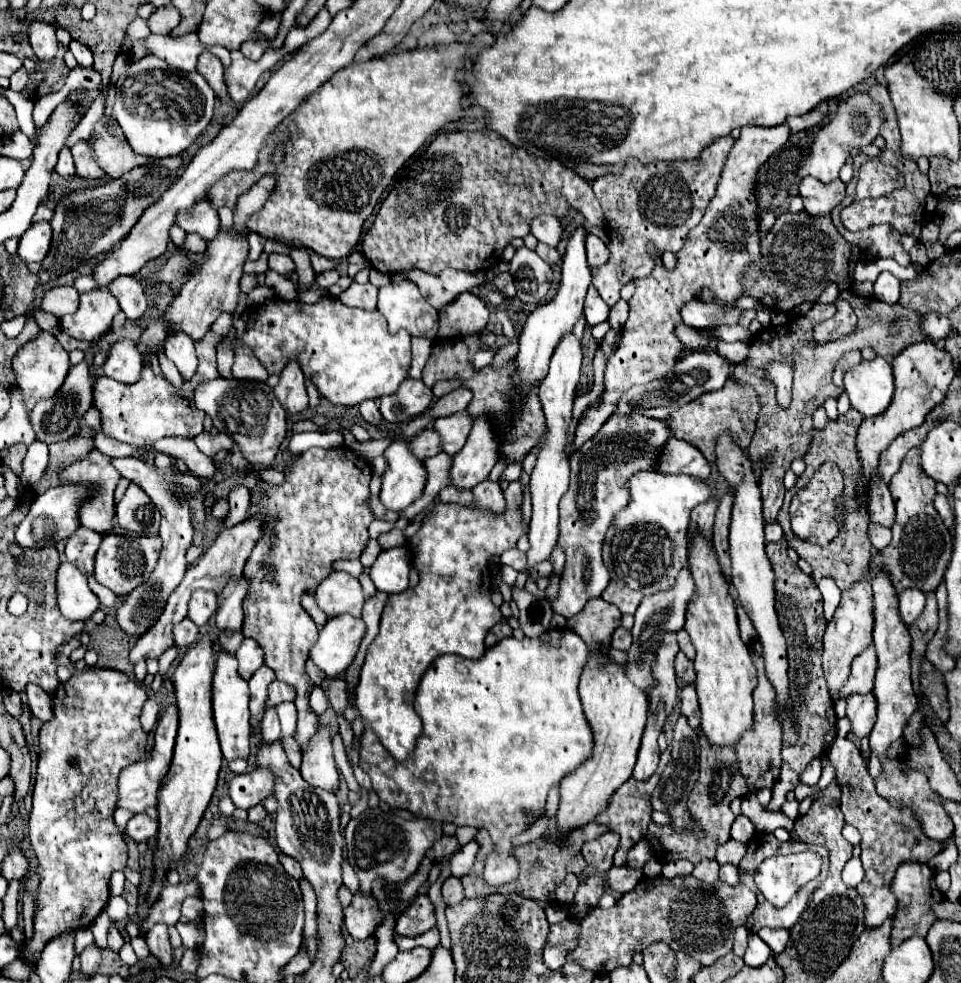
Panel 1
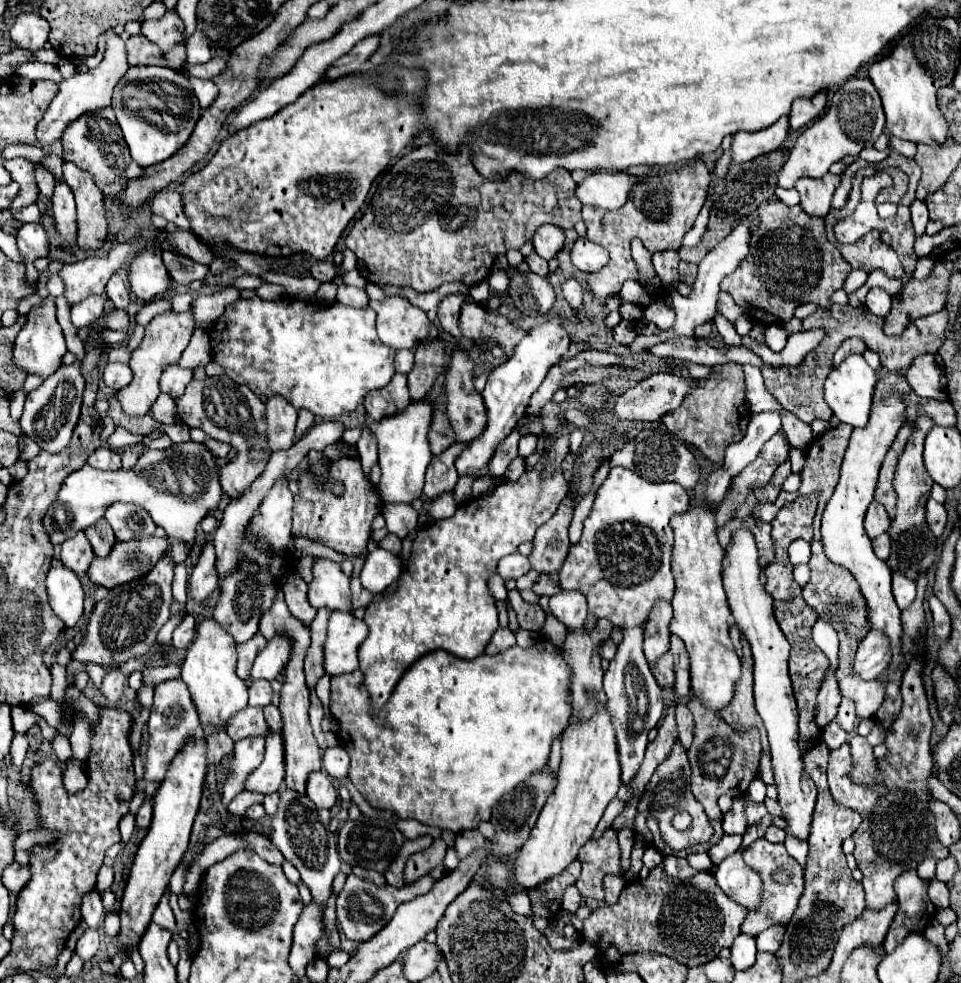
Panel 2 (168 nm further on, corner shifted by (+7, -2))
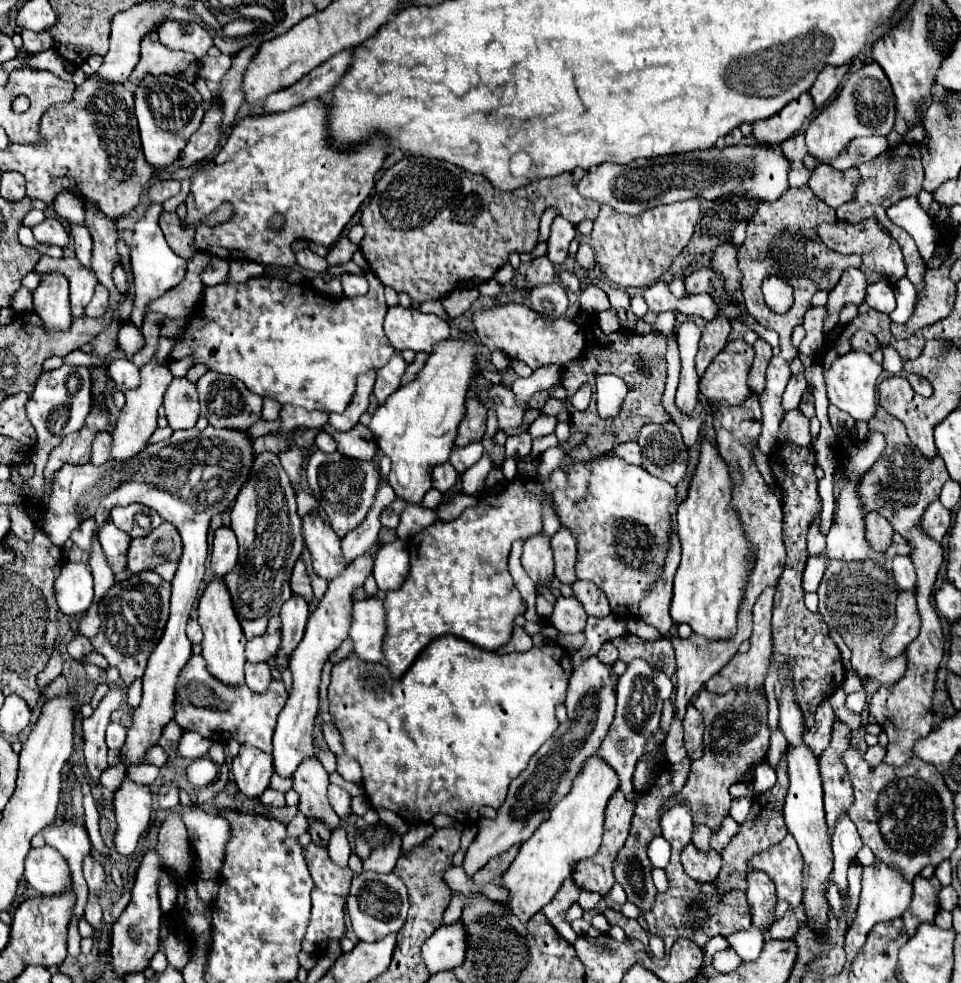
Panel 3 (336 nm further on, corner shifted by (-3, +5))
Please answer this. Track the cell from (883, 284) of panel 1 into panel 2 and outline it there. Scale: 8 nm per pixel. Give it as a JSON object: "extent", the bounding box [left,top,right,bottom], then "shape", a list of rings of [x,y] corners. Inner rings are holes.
{"extent":[866,287,892,317],"shape":[[[872,287],[866,295],[866,307],[874,313],[874,315],[882,315],[886,317],[886,313],[890,311],[892,305],[892,297],[882,289],[882,287]]]}

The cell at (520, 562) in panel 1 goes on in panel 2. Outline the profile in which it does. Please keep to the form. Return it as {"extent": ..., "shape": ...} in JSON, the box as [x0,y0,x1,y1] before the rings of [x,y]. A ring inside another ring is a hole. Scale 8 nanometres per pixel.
{"extent":[498,553,530,581],"shape":[[[520,553],[506,555],[506,557],[498,563],[498,573],[502,575],[504,581],[508,581],[508,579],[518,579],[518,577],[526,575],[528,571],[530,571],[528,557],[524,557],[524,555],[520,555]]]}

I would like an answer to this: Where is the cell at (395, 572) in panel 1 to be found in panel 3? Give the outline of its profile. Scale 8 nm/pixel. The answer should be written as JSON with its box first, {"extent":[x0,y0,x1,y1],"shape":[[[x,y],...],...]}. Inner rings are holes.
{"extent":[374,540,408,590],"shape":[[[394,540],[390,544],[384,544],[376,552],[374,562],[374,578],[380,590],[396,590],[404,584],[404,578],[408,576],[408,550],[402,540]]]}

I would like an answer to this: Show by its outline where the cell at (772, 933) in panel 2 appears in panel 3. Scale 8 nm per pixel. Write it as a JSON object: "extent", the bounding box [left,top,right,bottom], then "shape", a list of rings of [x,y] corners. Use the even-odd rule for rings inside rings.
{"extent":[770,910,798,940],"shape":[[[786,910],[786,914],[774,922],[774,926],[770,928],[770,938],[774,940],[790,940],[794,938],[798,930],[798,916],[794,914],[794,910]]]}

